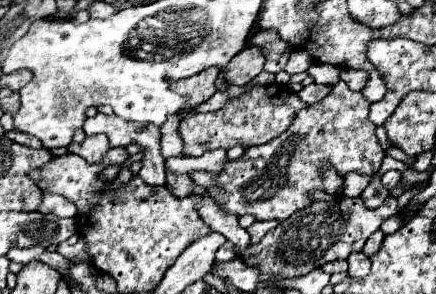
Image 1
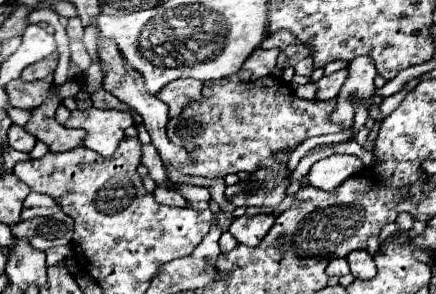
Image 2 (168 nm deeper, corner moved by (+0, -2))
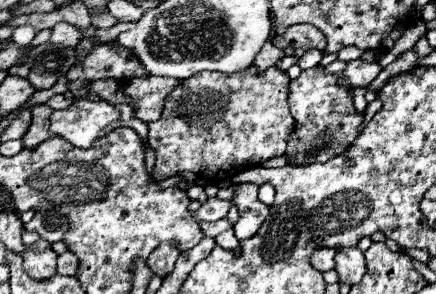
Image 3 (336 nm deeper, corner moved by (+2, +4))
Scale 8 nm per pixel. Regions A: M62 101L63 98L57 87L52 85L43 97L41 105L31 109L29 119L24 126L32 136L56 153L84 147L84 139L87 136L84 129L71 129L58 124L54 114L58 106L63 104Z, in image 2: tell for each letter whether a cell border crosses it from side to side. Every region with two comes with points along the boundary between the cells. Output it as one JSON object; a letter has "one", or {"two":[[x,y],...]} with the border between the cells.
{"A":"one"}

